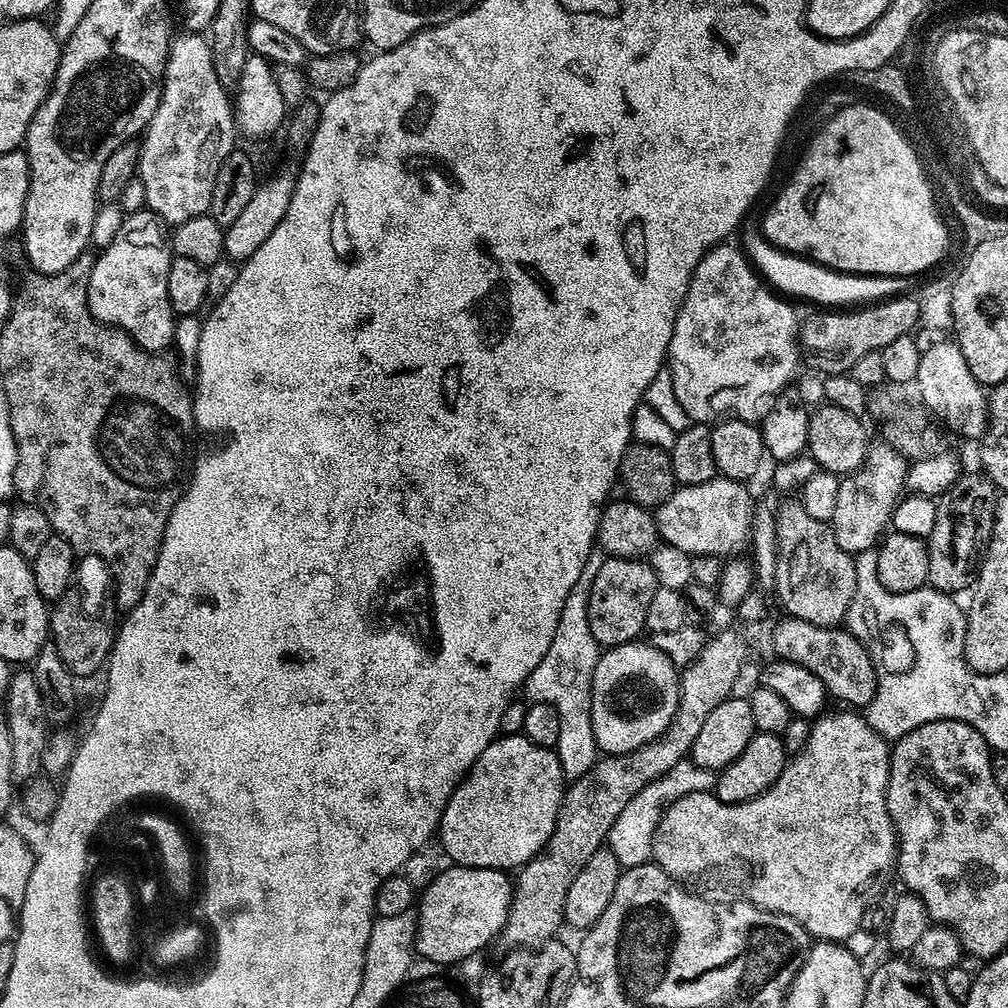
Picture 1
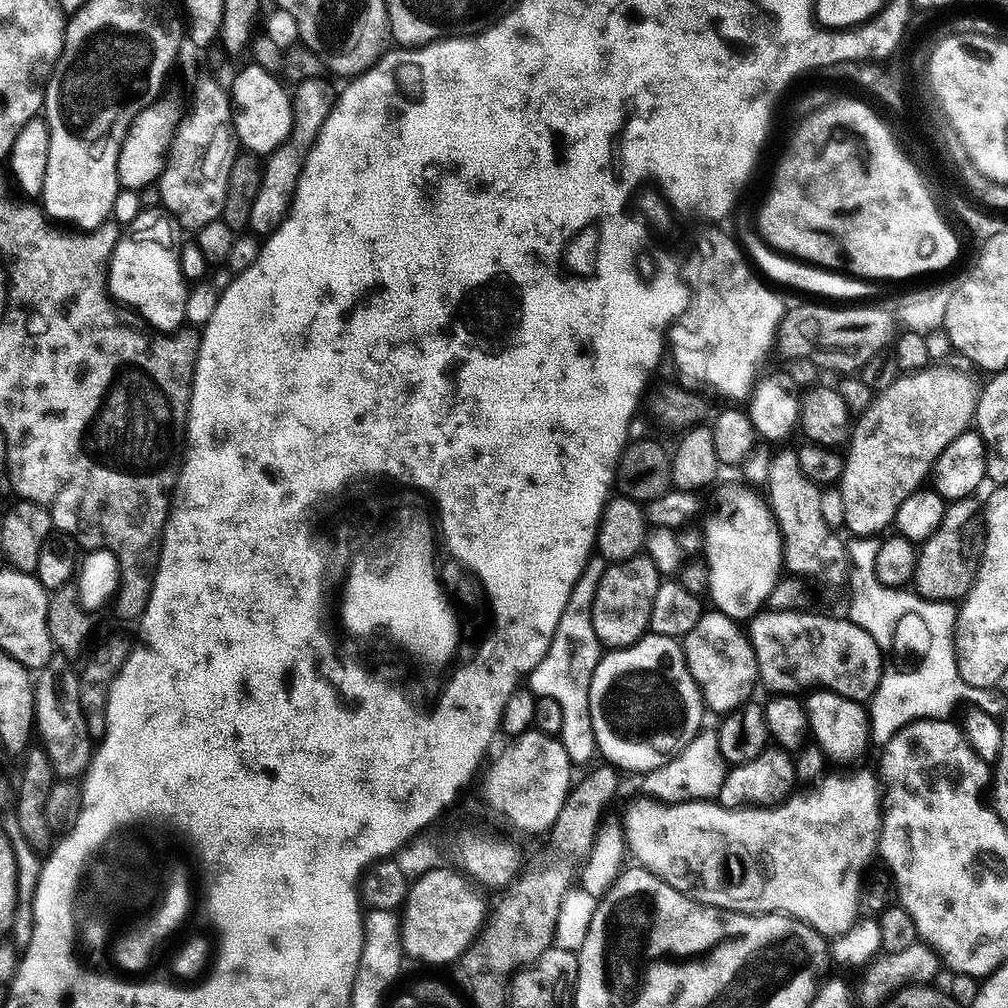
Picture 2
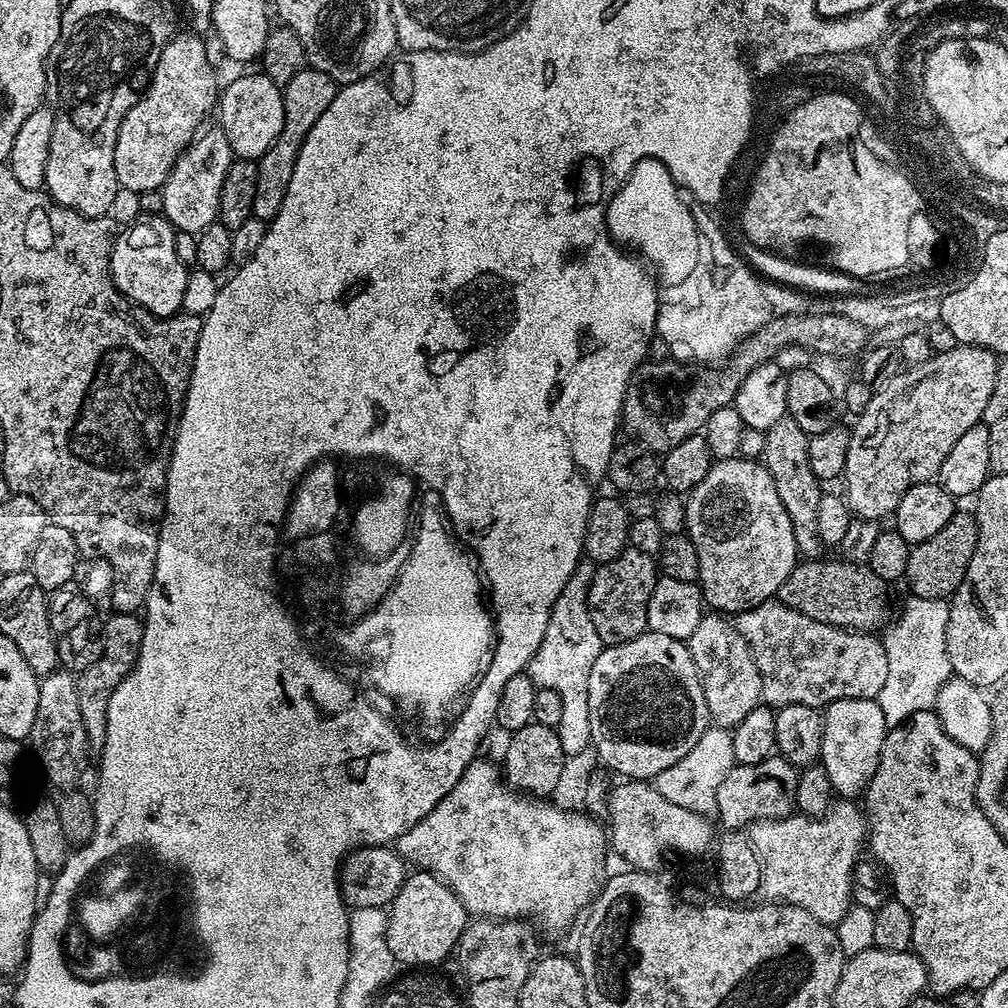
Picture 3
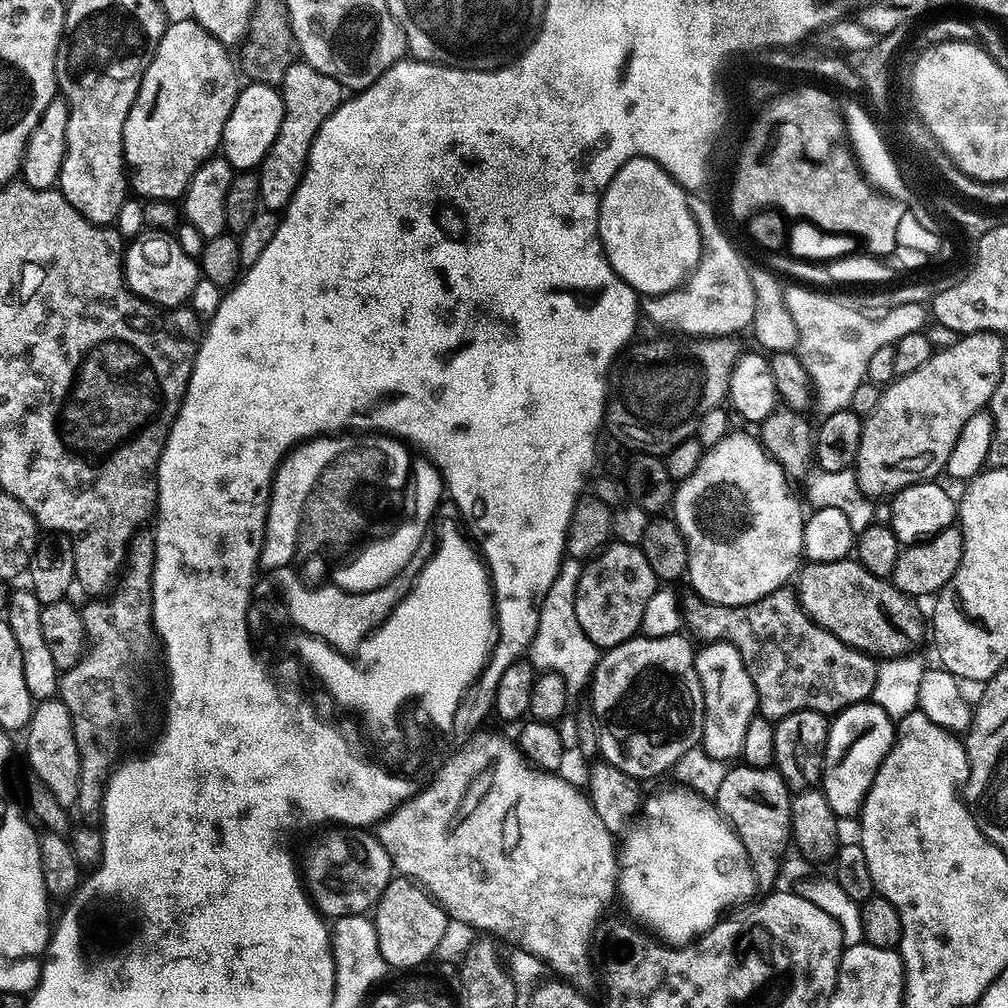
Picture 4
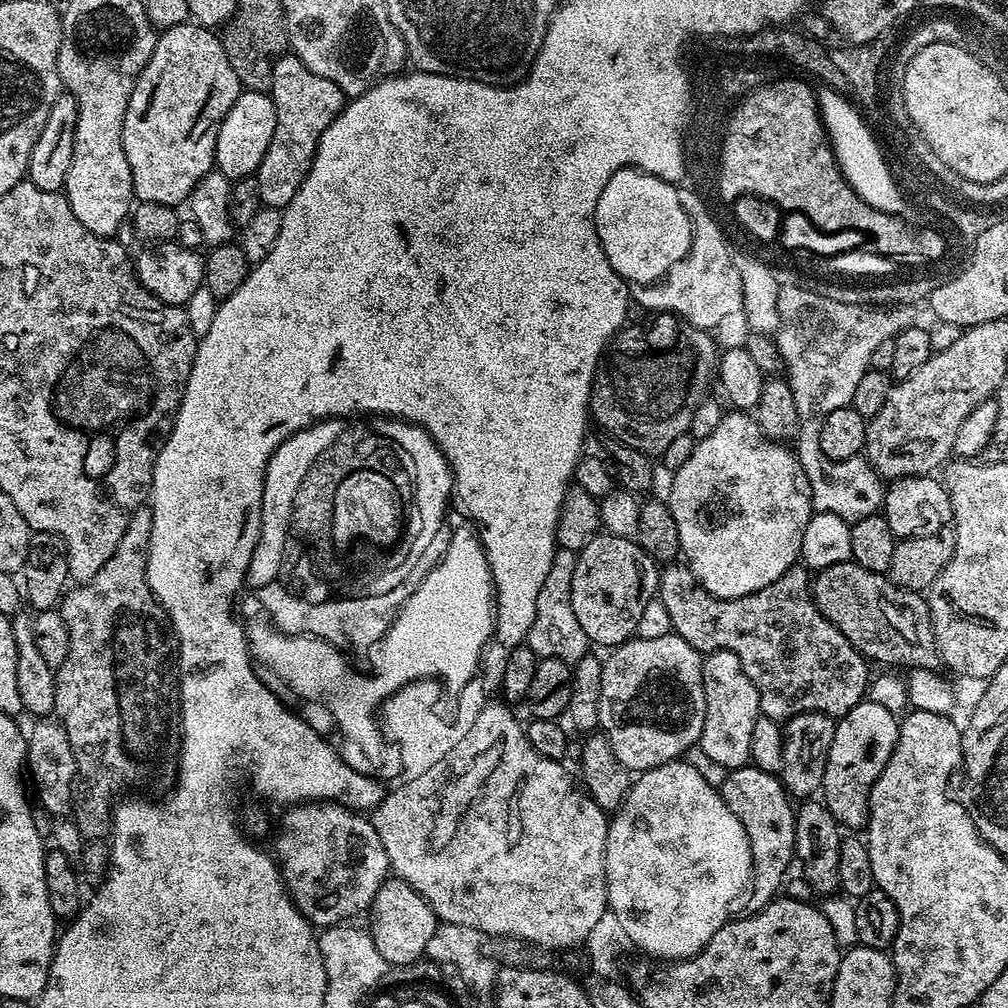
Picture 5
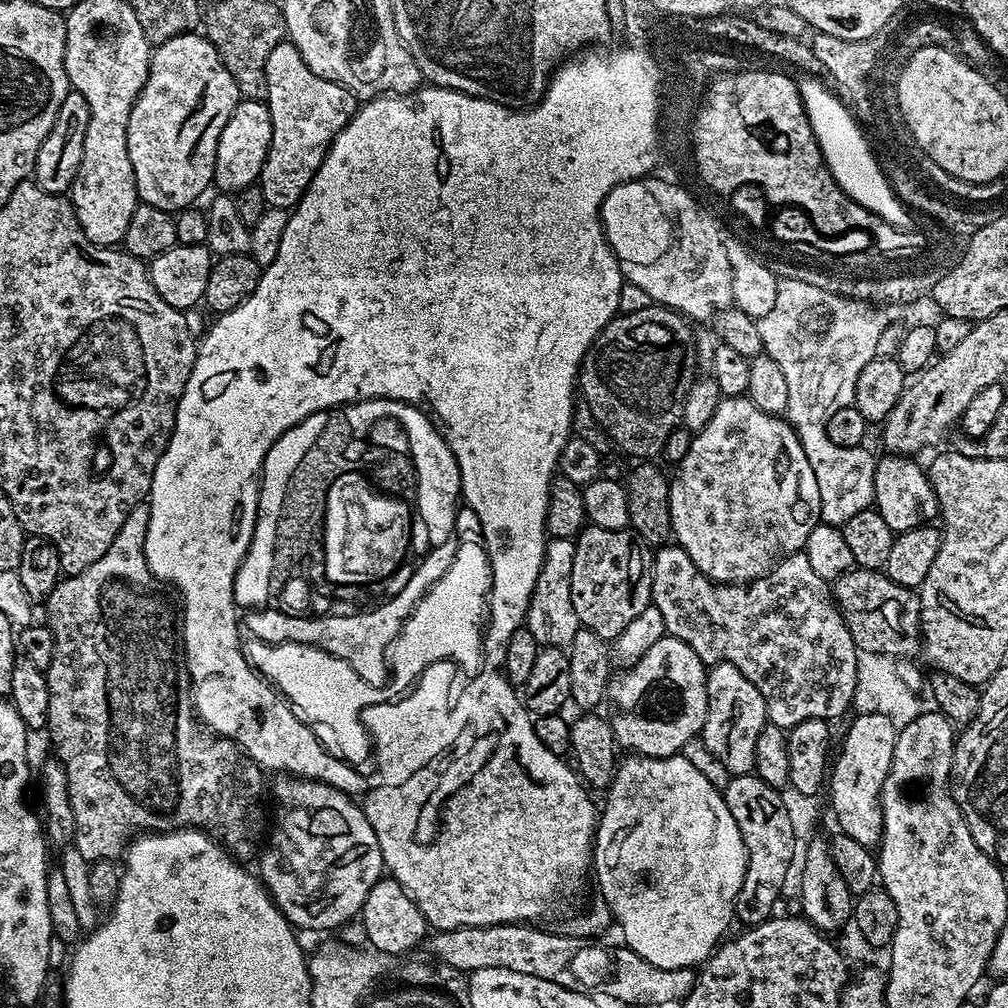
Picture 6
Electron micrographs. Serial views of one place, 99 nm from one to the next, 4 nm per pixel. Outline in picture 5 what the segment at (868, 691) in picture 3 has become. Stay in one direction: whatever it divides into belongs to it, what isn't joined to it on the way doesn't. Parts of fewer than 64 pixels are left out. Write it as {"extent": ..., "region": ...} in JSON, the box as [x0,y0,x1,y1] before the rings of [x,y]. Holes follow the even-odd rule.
{"extent":[658,562,870,722],"region":[[[668,562],[659,569],[660,586],[658,589],[658,598],[666,611],[670,613],[670,622],[672,623],[672,632],[680,636],[686,642],[690,642],[690,646],[694,646],[694,650],[701,654],[709,652],[719,652],[721,648],[730,650],[734,654],[738,654],[738,658],[742,662],[742,666],[746,670],[746,674],[750,678],[750,682],[754,682],[754,686],[760,695],[760,711],[765,716],[777,722],[787,722],[791,716],[797,716],[803,712],[821,712],[833,718],[844,716],[853,706],[861,703],[865,699],[866,693],[870,688],[870,675],[868,676],[869,661],[860,655],[858,650],[847,641],[847,638],[839,632],[824,617],[823,613],[816,608],[813,600],[812,584],[810,583],[810,572],[807,567],[794,566],[790,570],[786,570],[786,574],[782,574],[782,578],[778,578],[774,582],[770,582],[770,586],[766,586],[762,590],[758,590],[754,594],[746,594],[742,598],[718,598],[714,594],[710,594],[703,586],[696,583],[696,576],[688,568],[684,562]]]}

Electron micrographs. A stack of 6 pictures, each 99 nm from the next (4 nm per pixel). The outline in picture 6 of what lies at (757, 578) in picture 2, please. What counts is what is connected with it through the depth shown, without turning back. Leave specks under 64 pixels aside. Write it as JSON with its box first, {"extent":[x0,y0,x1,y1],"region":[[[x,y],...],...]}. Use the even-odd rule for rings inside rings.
{"extent":[669,395,821,584],"region":[[[747,395],[726,396],[721,399],[718,410],[714,410],[714,418],[706,422],[701,432],[693,435],[690,450],[686,450],[686,458],[680,460],[675,472],[676,477],[671,477],[669,490],[669,508],[675,543],[684,548],[686,554],[690,554],[690,562],[698,566],[701,574],[709,576],[718,584],[747,584],[750,580],[765,576],[785,556],[801,551],[804,543],[810,538],[810,530],[814,530],[814,526],[821,523],[818,478],[814,478],[814,470],[810,470],[810,462],[806,458],[806,450],[802,450],[802,442],[796,437],[796,432],[787,419],[766,414],[766,410],[758,410],[758,406],[754,406],[754,402],[750,402]]]}

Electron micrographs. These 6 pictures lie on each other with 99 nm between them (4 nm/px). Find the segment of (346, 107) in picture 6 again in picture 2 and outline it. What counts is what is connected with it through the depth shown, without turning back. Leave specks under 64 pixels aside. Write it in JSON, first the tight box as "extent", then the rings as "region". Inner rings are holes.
{"extent":[248,78,338,238],"region":[[[310,78],[295,85],[292,97],[292,125],[290,134],[282,146],[278,146],[262,164],[262,186],[258,186],[258,195],[254,197],[254,206],[250,209],[248,228],[257,237],[266,238],[284,221],[290,210],[292,199],[298,186],[298,178],[302,174],[302,166],[318,138],[318,134],[329,123],[332,116],[332,105],[337,103],[338,96],[332,93],[327,79]]]}

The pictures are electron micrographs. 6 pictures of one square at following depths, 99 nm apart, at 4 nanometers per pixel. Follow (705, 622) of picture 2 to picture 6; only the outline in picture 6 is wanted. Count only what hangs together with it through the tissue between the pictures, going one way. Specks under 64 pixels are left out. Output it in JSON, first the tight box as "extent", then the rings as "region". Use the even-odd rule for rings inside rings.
{"extent":[702,664,768,776],"region":[[[717,664],[708,672],[708,713],[702,739],[704,744],[726,766],[732,776],[751,773],[756,766],[754,746],[758,746],[758,734],[768,723],[766,702],[750,682],[733,664]]]}

